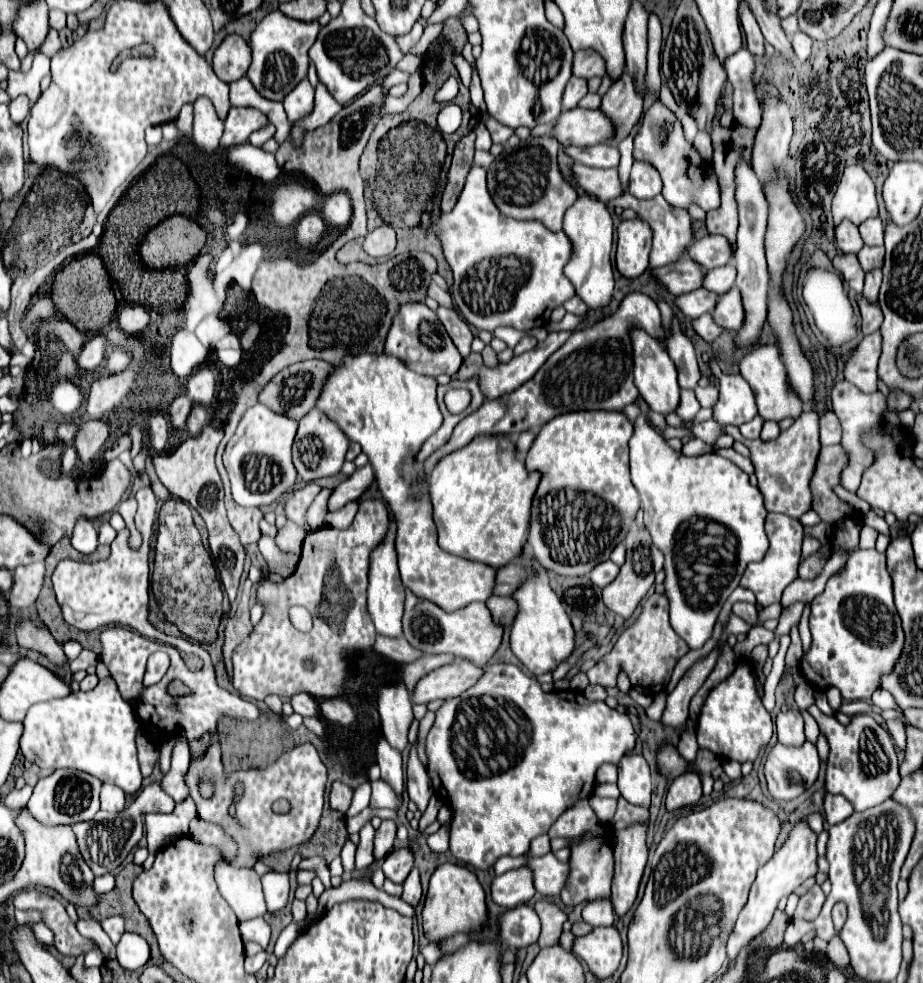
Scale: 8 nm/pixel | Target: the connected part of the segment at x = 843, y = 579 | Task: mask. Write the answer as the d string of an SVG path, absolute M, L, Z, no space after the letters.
M878 550L852 552L844 572L828 580L826 590L812 600L810 610L812 648L800 662L808 684L820 690L836 686L846 700L870 698L880 688L882 672L890 672L904 646L886 556Z

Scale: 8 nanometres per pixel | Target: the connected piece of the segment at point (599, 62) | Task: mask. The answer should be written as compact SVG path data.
M578 50L578 52L574 52L572 74L580 76L584 80L594 78L594 76L602 78L604 76L604 60L592 50Z

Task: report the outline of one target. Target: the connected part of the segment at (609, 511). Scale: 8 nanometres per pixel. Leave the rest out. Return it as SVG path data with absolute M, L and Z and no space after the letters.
M566 412L544 424L526 454L526 468L540 472L540 484L532 498L528 546L534 558L550 572L560 576L586 576L592 568L606 562L616 544L620 544L640 508L640 498L630 482L628 440L632 424L622 412Z

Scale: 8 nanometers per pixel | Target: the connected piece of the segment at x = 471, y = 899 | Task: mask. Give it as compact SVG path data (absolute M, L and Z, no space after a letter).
M452 862L440 864L430 878L422 920L424 920L424 932L430 940L442 940L456 932L480 930L480 926L486 924L486 902L484 902L484 890L476 874L460 864Z

